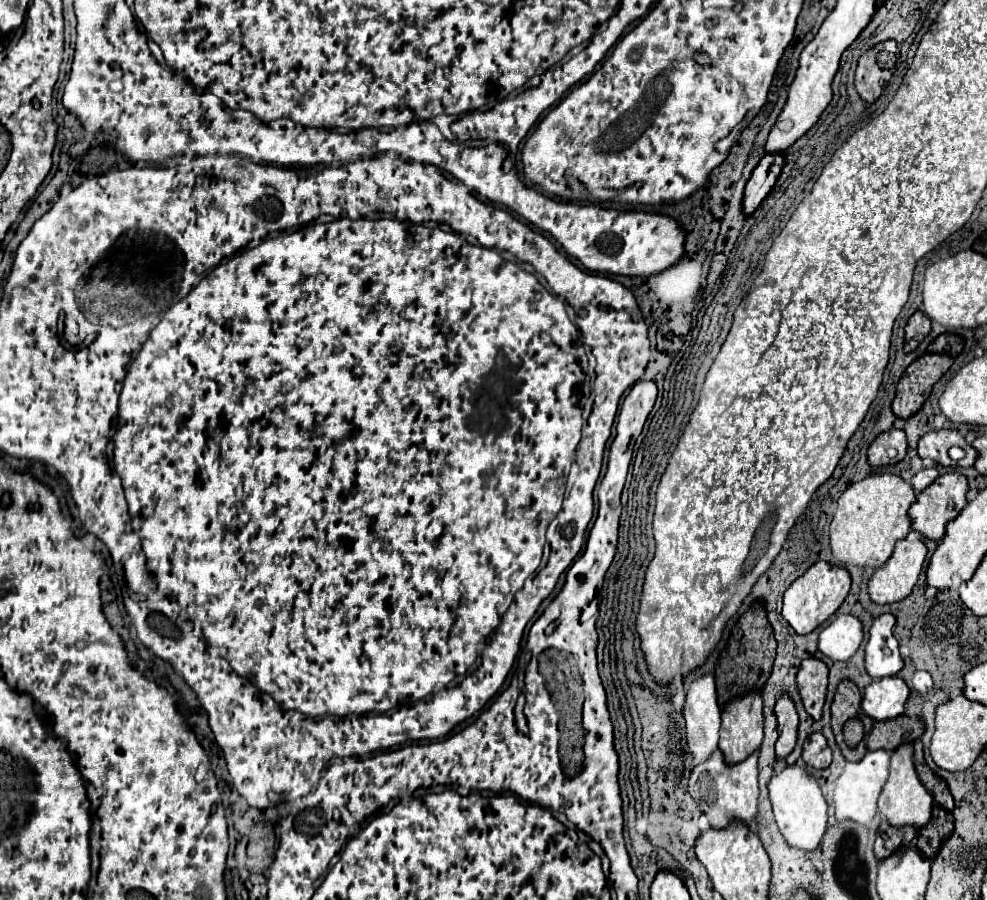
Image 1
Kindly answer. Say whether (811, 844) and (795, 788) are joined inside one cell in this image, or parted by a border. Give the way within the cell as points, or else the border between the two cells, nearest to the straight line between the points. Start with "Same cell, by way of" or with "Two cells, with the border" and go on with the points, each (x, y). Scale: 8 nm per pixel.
Same cell, by way of (800, 816)

